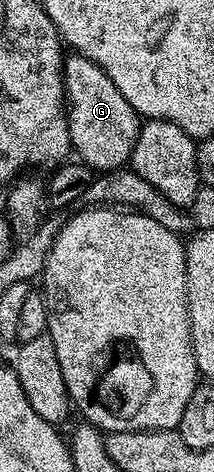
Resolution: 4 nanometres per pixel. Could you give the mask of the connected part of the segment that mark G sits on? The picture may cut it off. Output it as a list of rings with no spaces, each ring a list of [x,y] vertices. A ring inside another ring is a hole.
[[[71,55],[63,63],[63,87],[67,99],[67,122],[71,136],[71,148],[77,154],[78,160],[96,171],[110,171],[124,168],[131,160],[131,152],[139,138],[141,118],[133,107],[129,107],[129,99],[113,87],[113,79],[97,63],[87,57]]]

